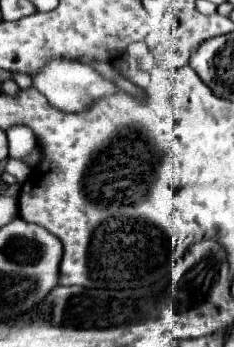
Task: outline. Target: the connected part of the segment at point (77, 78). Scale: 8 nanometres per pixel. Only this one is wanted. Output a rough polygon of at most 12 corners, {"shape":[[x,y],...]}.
{"shape":[[52,58],[32,76],[62,112],[116,90],[86,64]]}

